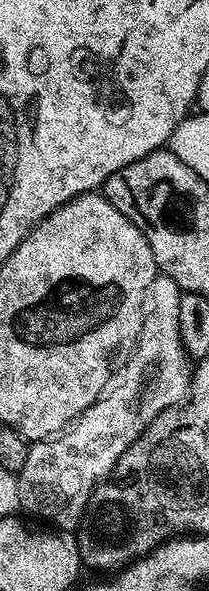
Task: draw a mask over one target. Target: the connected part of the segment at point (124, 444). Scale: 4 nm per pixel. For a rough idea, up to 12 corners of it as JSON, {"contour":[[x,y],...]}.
{"contour":[[179,284],[147,285],[119,378],[30,446],[20,510],[76,532],[98,484],[189,393]]}

